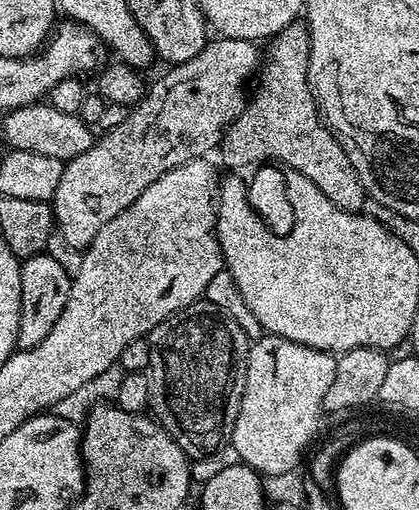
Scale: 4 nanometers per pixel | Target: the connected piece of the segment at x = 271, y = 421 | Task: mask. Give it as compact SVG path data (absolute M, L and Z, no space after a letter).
M264 333L263 337L256 338L250 343L247 352L247 367L245 368L245 384L243 385L243 394L239 398L239 414L235 417L235 423L231 426L229 435L229 446L235 449L235 454L240 463L245 466L251 466L260 474L260 476L268 476L267 474L287 474L299 461L308 453L307 445L315 438L315 433L319 430L319 417L325 414L323 401L325 400L325 392L329 392L329 384L333 382L333 372L335 371L334 353L325 350L314 350L305 344L297 344L293 340L285 340L276 334Z

